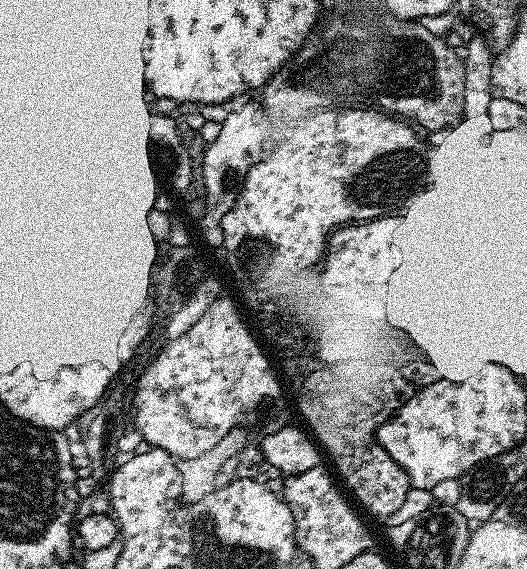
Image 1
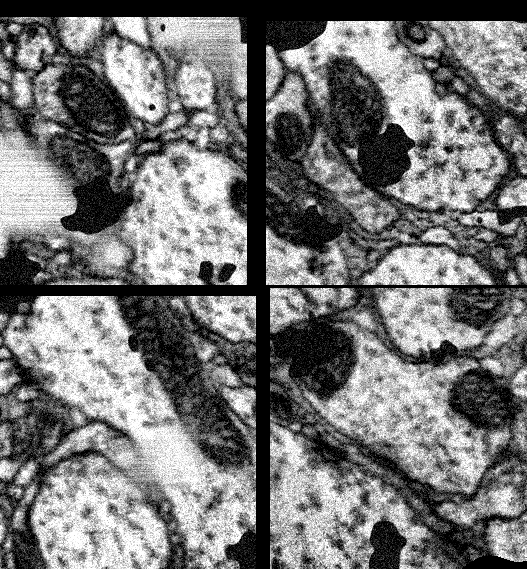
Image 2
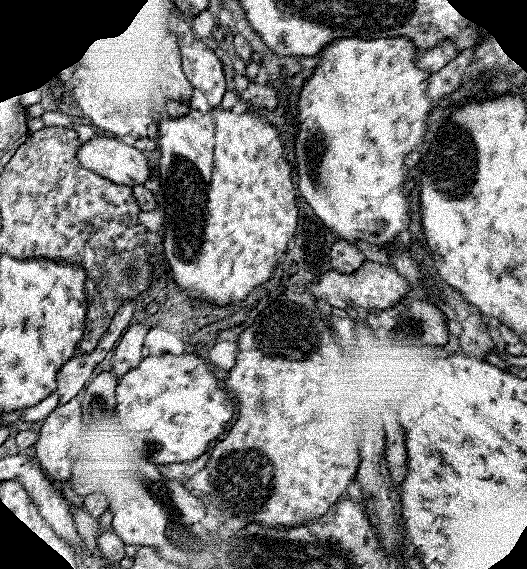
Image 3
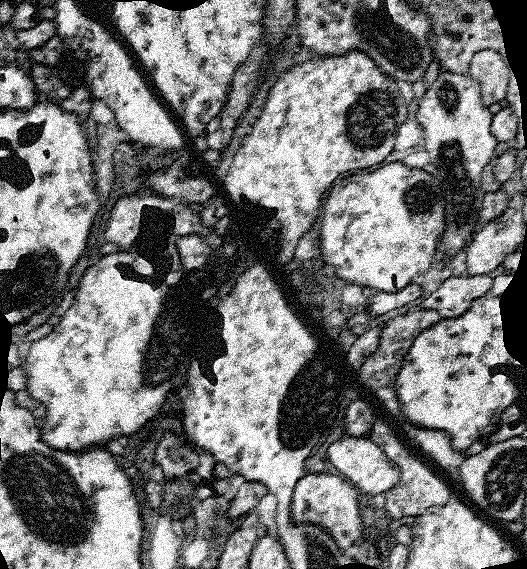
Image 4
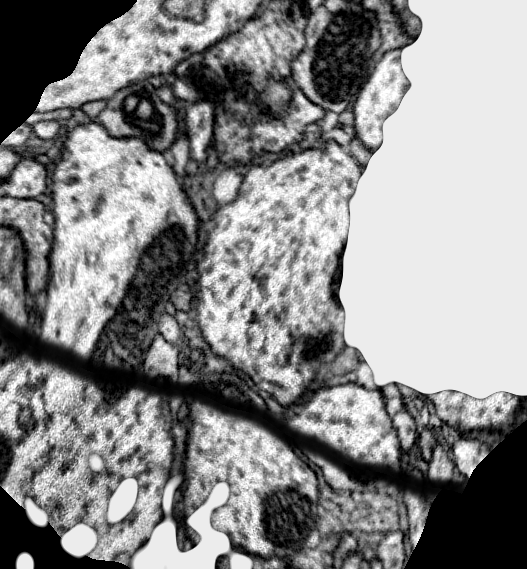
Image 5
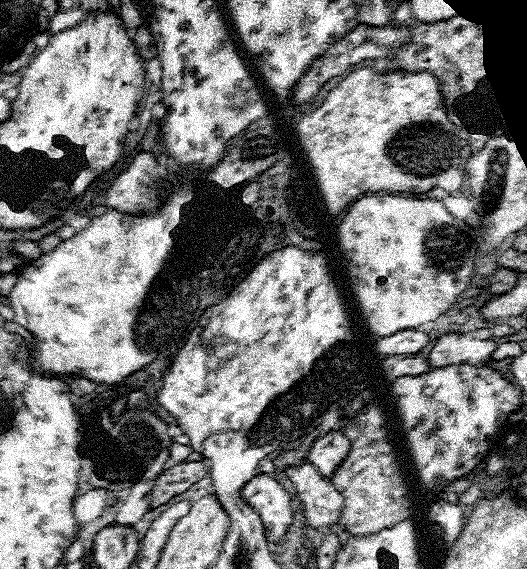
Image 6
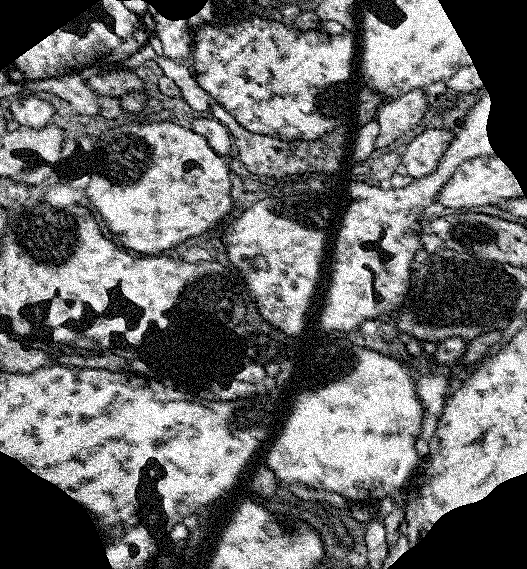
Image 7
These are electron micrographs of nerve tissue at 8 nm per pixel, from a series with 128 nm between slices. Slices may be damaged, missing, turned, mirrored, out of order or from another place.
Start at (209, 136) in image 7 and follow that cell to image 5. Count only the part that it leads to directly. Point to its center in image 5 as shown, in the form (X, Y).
(408, 436)

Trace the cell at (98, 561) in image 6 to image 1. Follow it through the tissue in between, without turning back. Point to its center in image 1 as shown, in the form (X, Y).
(98, 531)

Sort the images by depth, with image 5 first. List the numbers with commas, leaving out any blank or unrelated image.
5, 2, 7, 6, 4, 3, 1

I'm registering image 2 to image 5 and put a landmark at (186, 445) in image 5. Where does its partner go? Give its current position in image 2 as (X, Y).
(383, 458)

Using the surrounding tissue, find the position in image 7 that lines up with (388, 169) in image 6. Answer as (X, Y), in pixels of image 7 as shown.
(96, 252)

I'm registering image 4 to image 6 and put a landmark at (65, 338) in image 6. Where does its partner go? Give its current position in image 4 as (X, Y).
(86, 388)

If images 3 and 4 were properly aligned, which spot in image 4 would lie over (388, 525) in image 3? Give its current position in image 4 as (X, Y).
(273, 27)

